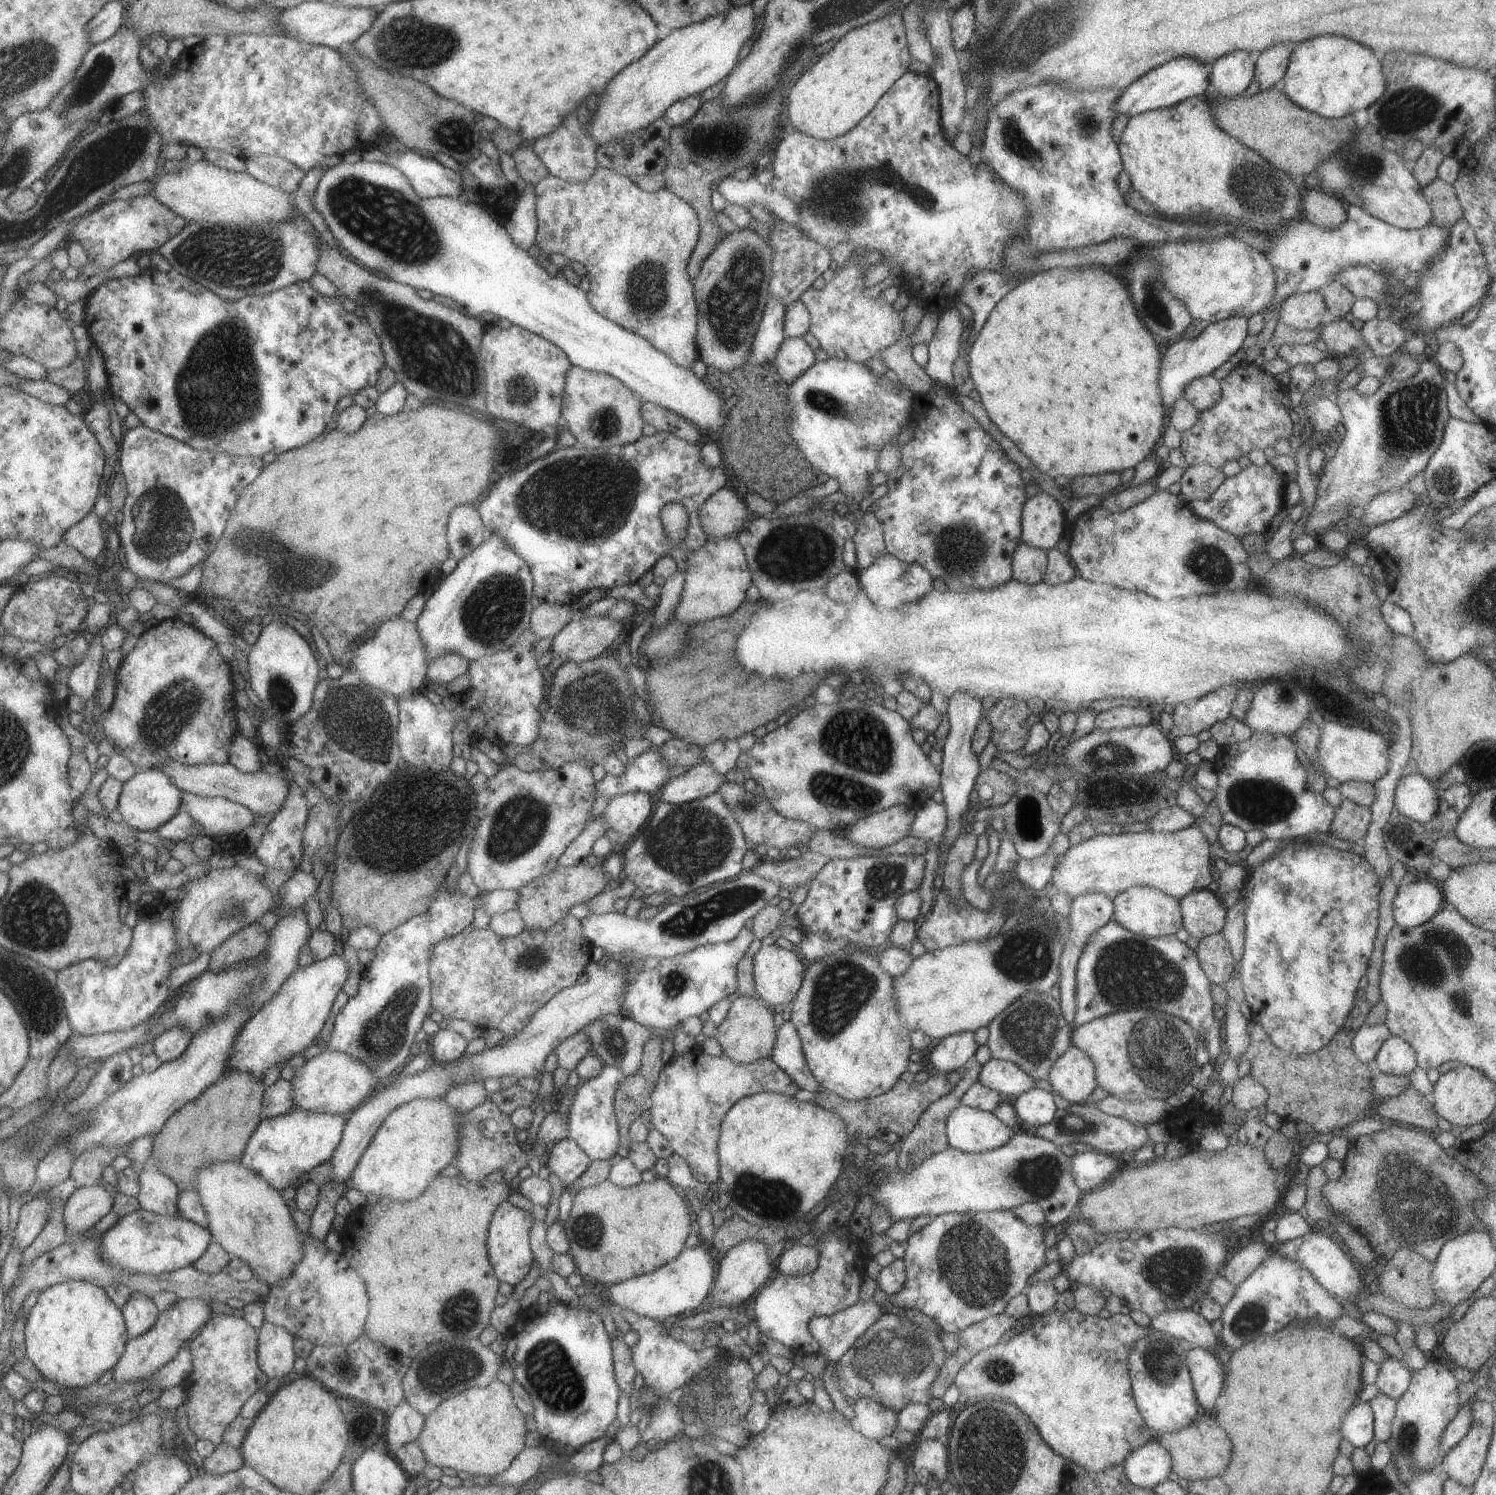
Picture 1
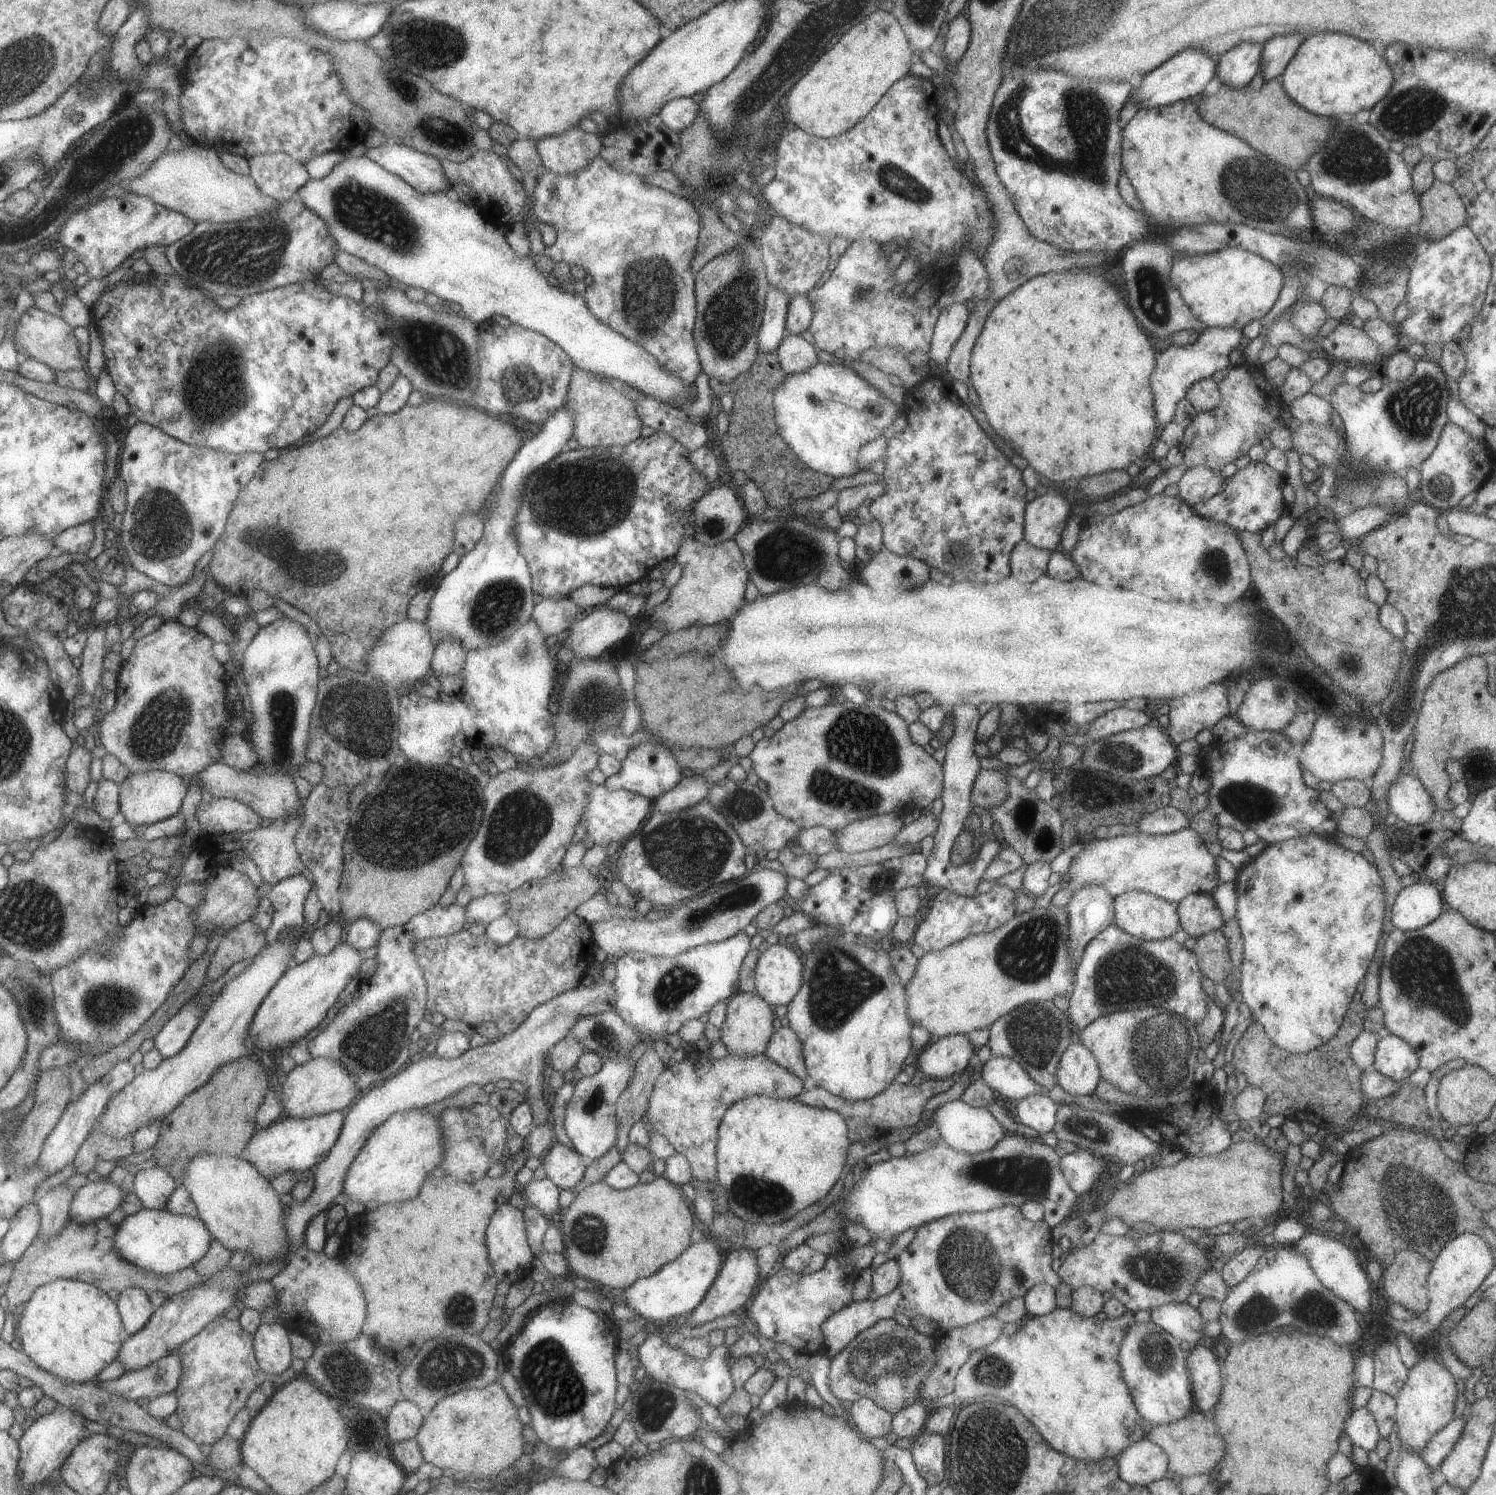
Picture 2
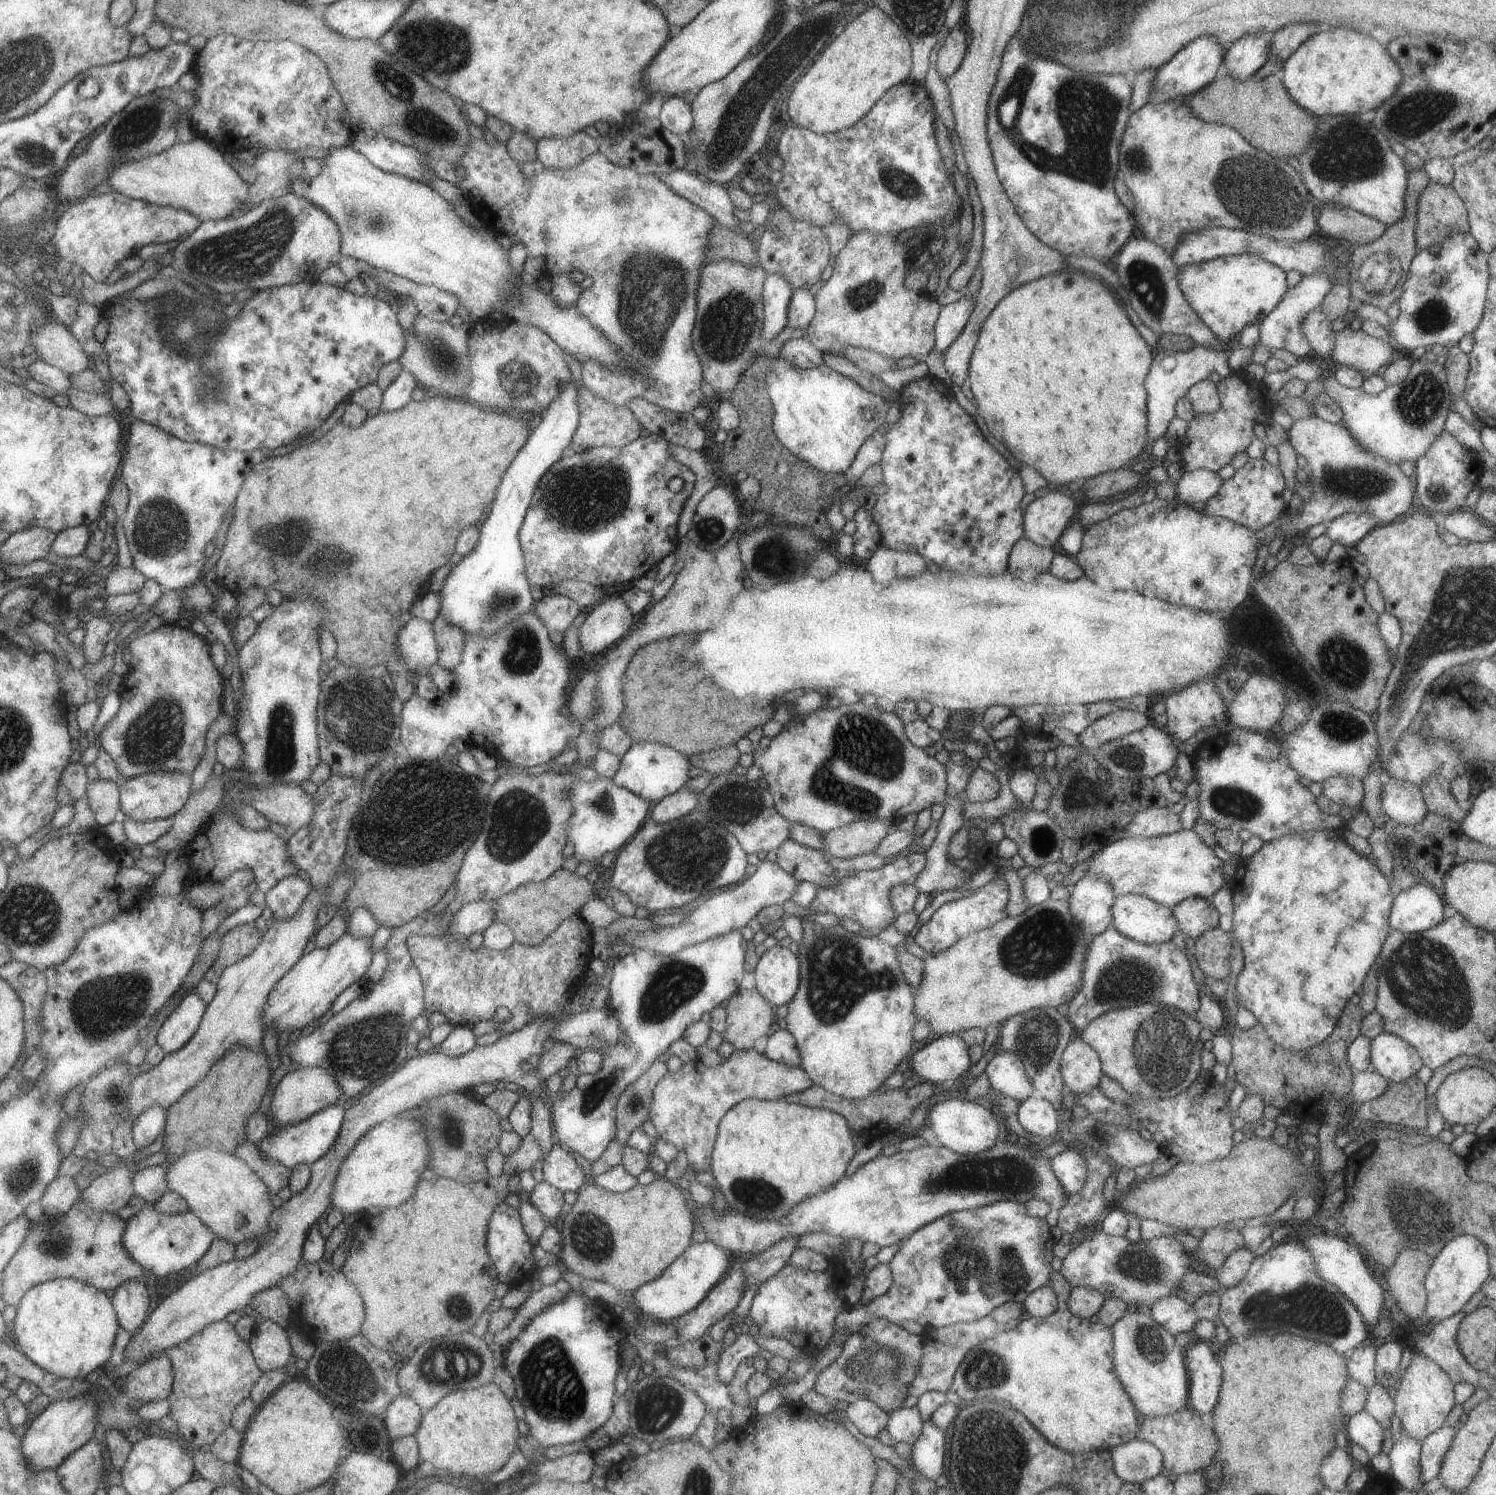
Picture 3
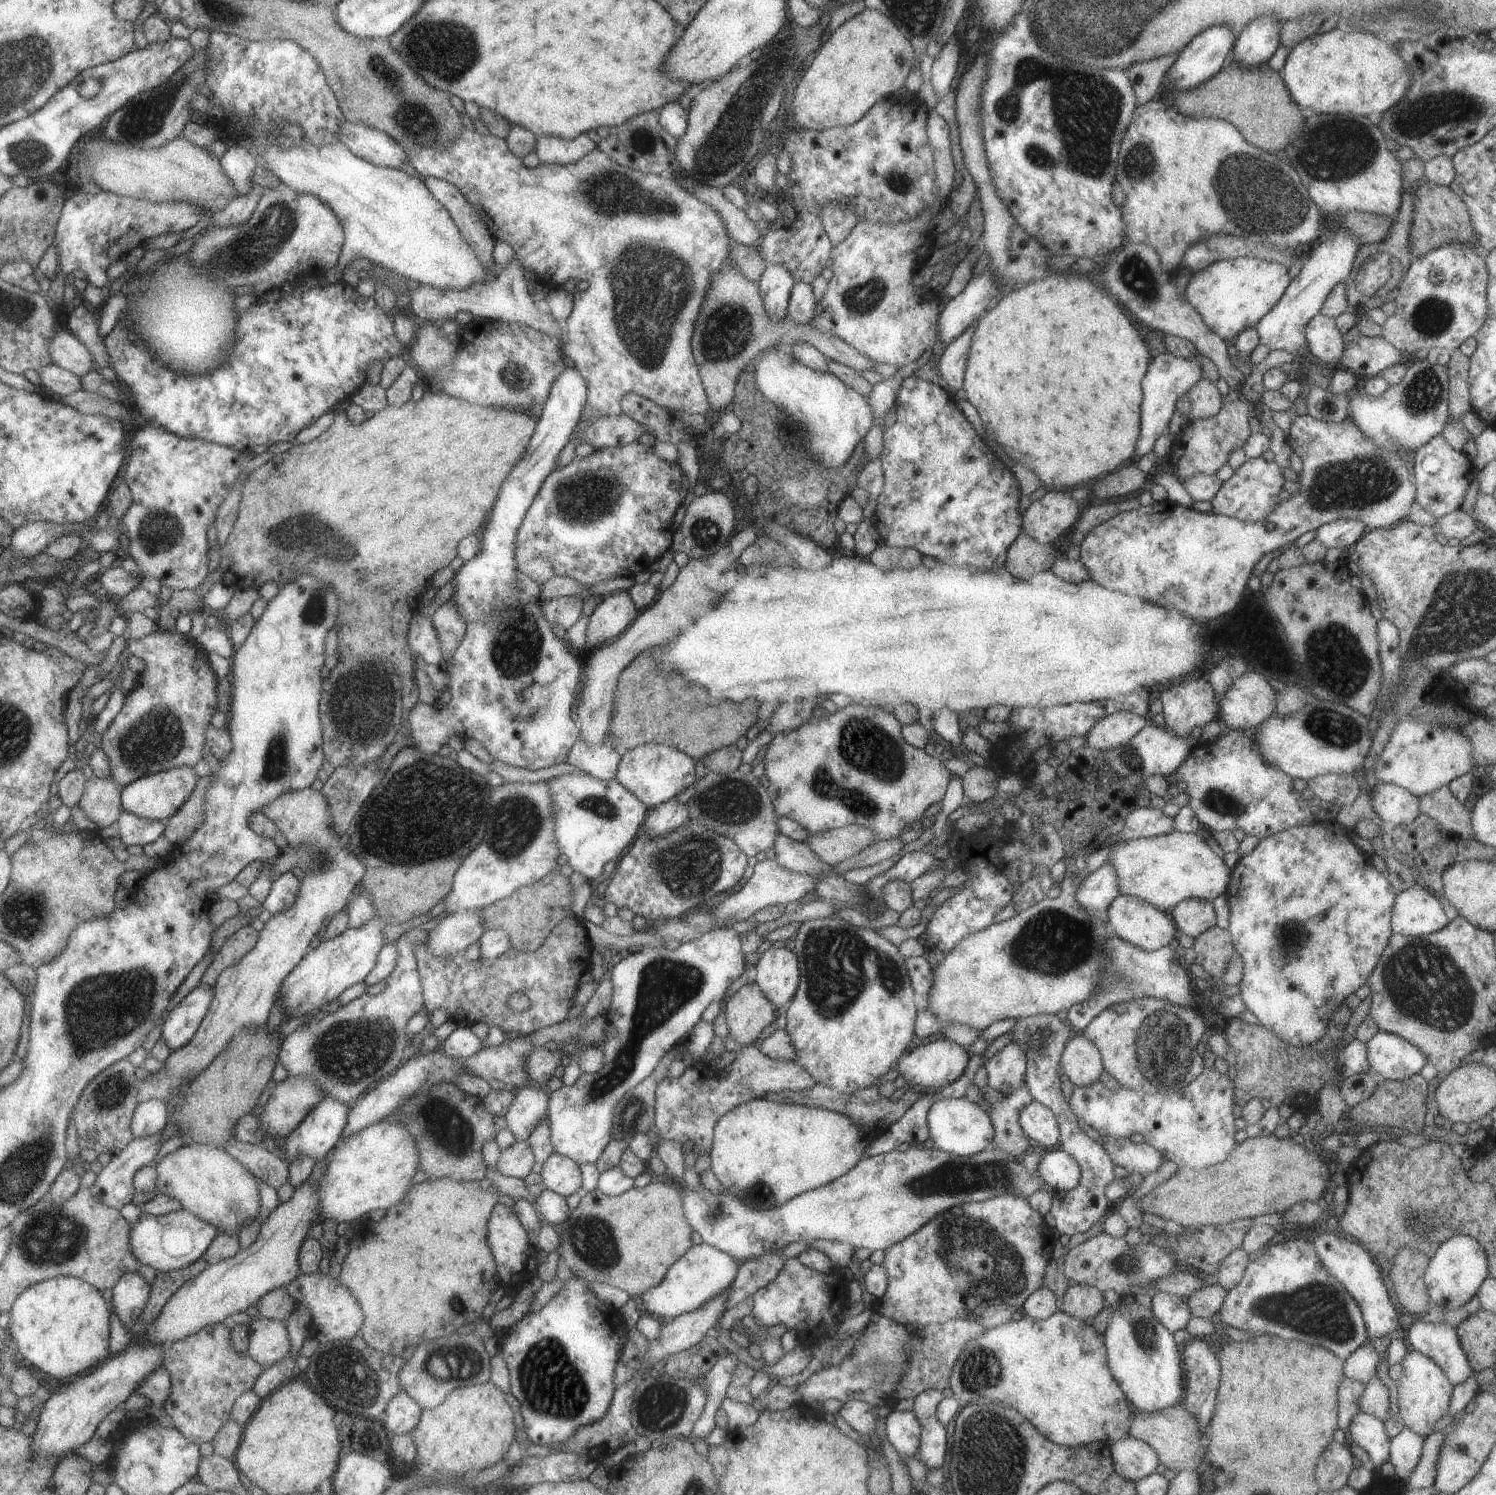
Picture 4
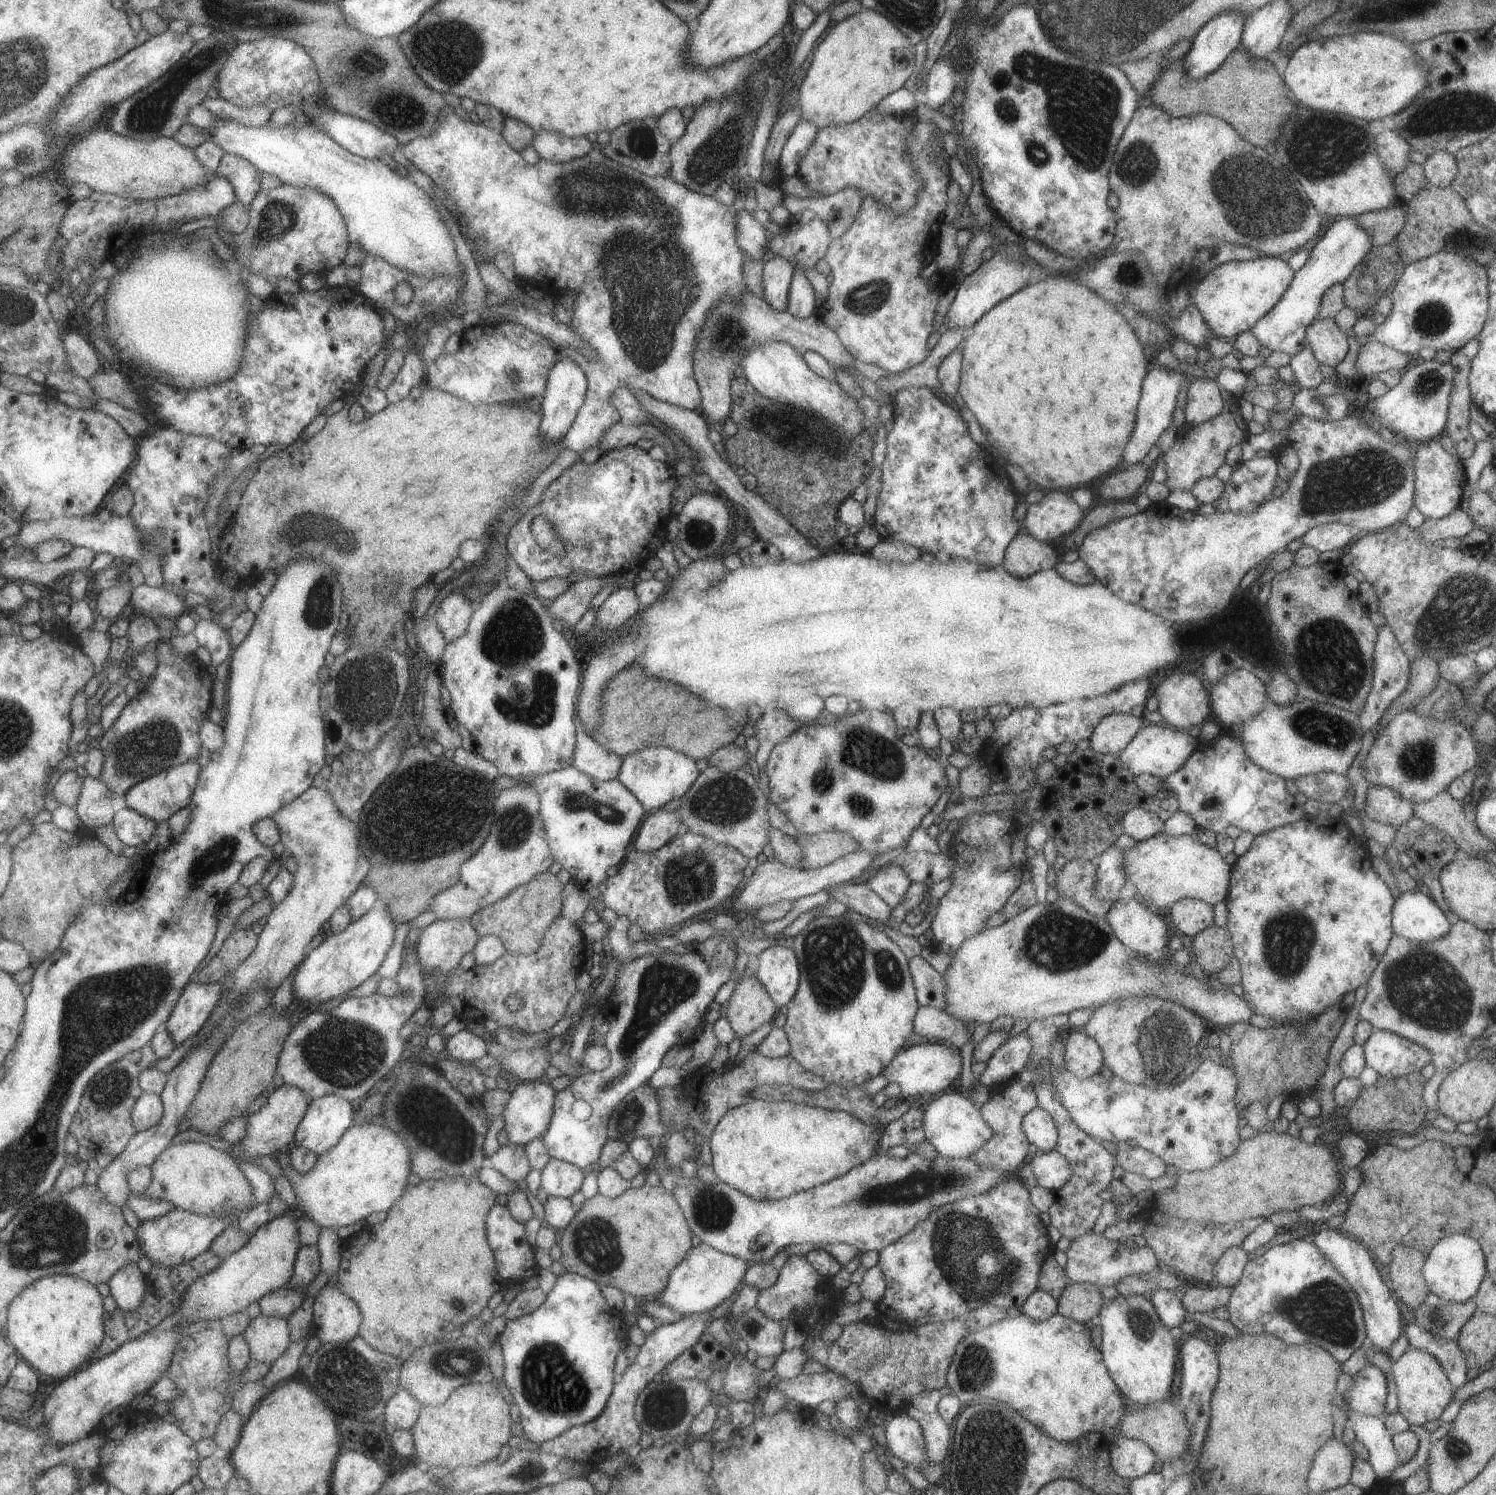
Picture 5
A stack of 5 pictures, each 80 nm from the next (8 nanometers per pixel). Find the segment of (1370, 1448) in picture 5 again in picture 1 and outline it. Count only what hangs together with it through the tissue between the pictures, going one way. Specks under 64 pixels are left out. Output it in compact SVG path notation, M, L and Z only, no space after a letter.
M1358 1400L1343 1415L1340 1431L1353 1447L1363 1447L1373 1438L1374 1420L1367 1401Z

